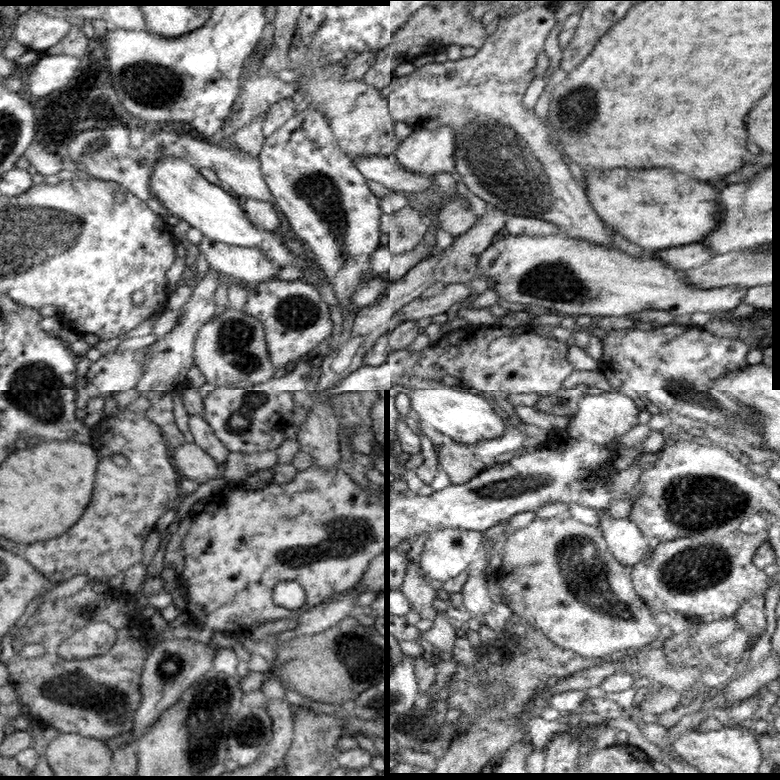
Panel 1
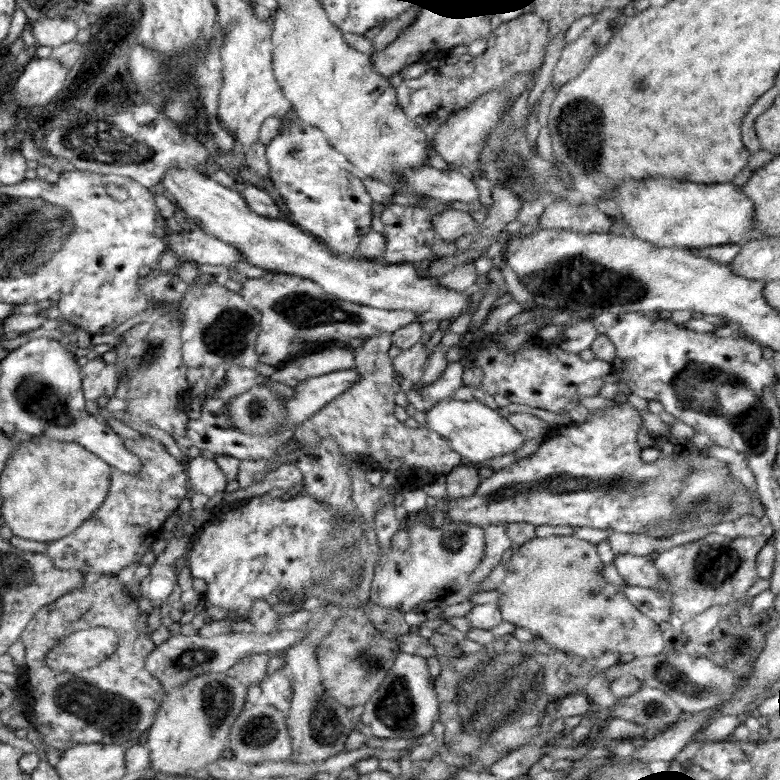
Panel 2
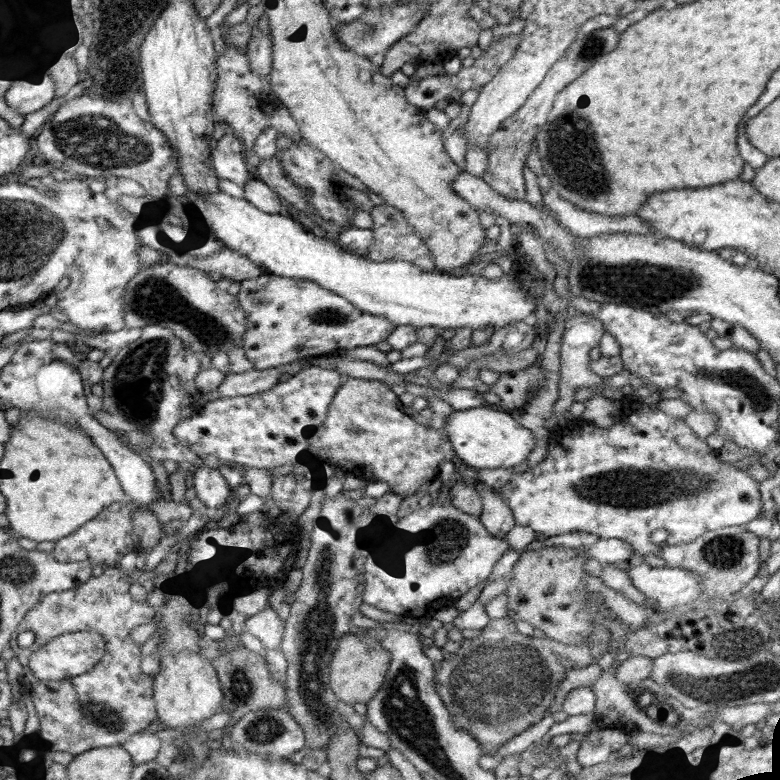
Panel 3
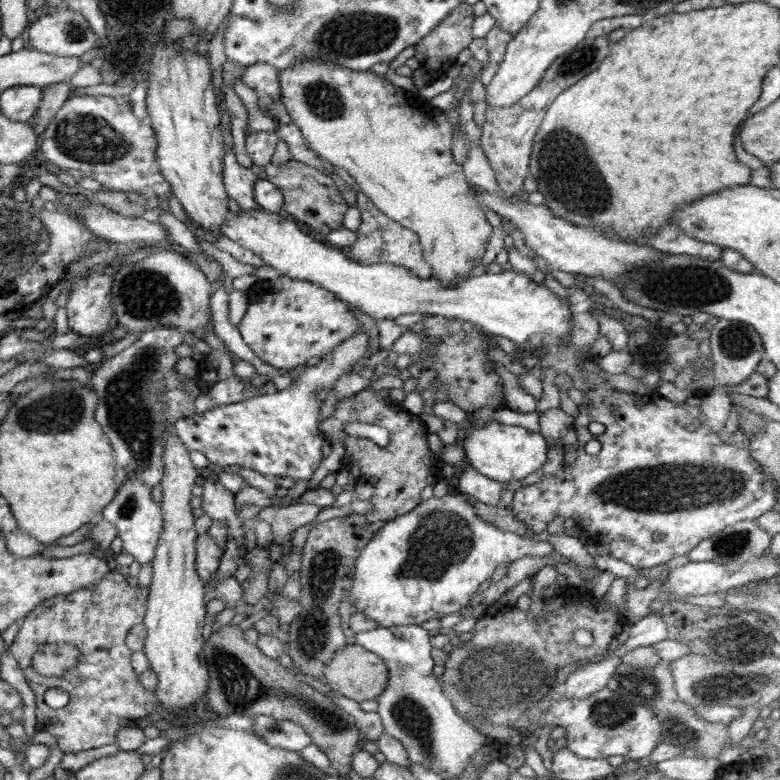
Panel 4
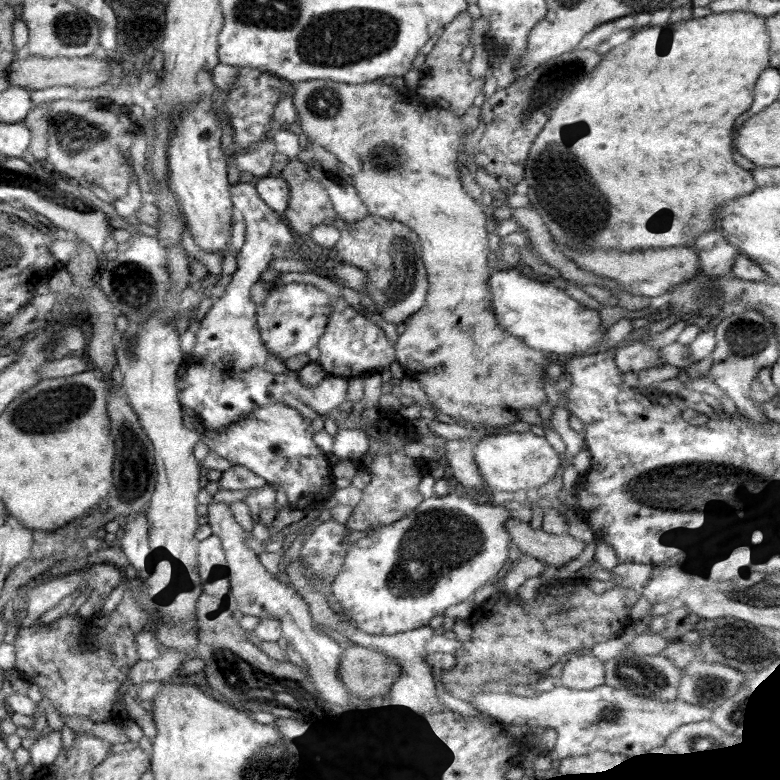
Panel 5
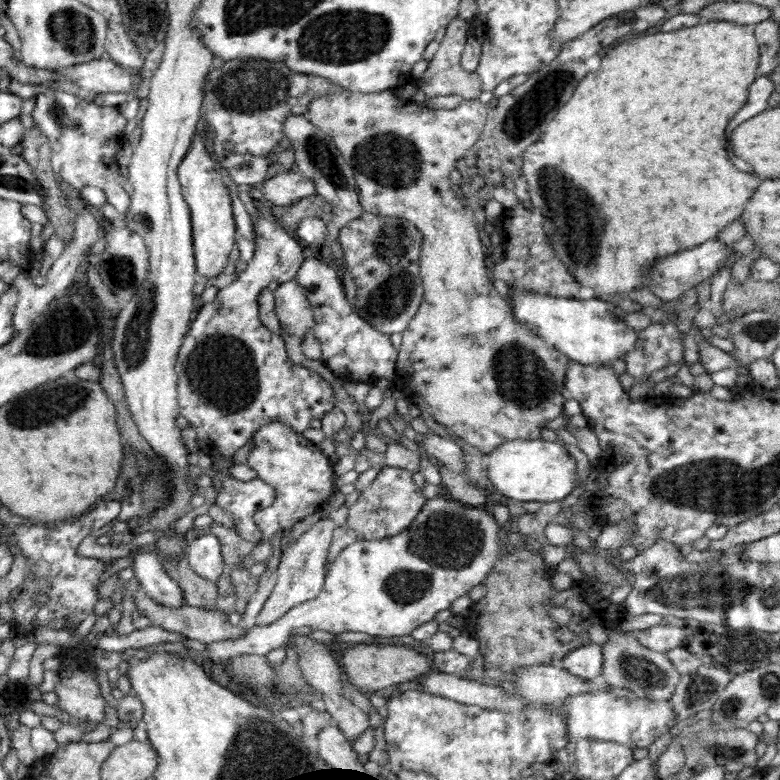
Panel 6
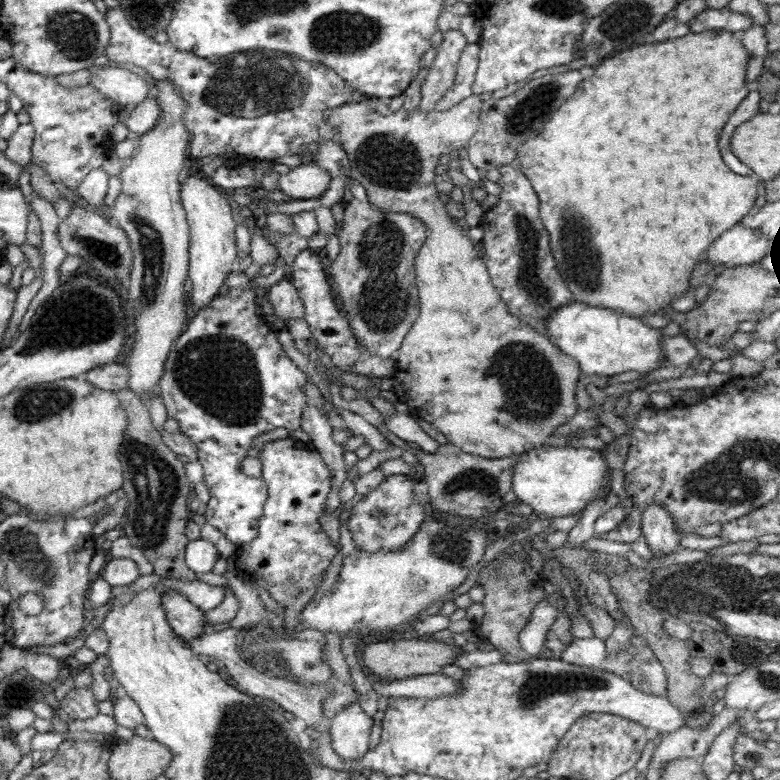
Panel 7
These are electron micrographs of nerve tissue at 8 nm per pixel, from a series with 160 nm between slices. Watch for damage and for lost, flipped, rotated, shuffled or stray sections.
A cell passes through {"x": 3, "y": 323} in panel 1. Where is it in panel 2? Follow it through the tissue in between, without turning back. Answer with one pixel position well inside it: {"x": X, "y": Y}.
{"x": 36, "y": 390}

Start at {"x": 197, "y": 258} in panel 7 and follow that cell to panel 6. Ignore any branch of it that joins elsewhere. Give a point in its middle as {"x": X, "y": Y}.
{"x": 215, "y": 234}

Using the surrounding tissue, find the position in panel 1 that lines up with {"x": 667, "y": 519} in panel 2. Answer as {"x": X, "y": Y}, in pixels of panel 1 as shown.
{"x": 667, "y": 512}

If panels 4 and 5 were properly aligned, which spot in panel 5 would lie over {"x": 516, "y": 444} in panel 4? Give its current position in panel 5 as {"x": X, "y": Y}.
{"x": 516, "y": 444}

